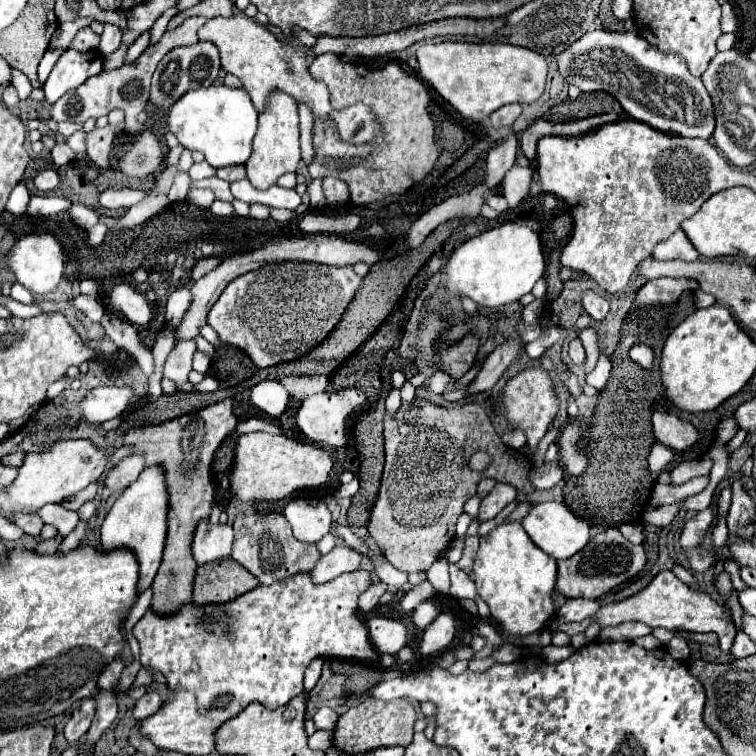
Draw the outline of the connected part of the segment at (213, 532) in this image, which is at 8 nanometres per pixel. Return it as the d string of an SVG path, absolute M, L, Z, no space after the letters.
M203 519L197 523L191 543L191 555L195 563L209 563L215 559L231 557L231 543L233 543L233 529L229 523L211 523Z

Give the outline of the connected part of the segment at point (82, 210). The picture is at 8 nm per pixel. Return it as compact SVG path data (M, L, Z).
M73 204L70 211L71 218L83 229L88 230L99 221L99 214L86 206Z

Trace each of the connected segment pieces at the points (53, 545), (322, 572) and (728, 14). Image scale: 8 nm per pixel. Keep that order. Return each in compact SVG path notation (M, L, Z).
M57 533L53 539L49 539L49 541L41 541L41 543L37 543L35 545L35 551L43 551L43 553L55 553L57 551L57 547L61 545L61 541L63 541L63 537Z
M337 545L331 553L323 555L315 569L311 569L313 583L327 583L343 573L353 573L361 567L363 555L347 545Z
M723 3L721 5L721 11L723 11L723 15L721 15L721 29L723 29L723 33L735 31L737 29L737 17L735 17L731 5L729 3Z

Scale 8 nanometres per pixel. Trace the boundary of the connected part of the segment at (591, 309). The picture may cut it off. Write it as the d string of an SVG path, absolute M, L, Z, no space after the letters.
M587 289L587 291L583 293L581 305L583 305L583 309L585 309L593 319L601 319L601 317L605 317L607 311L609 311L607 299L605 299L603 295L591 291L591 289Z

